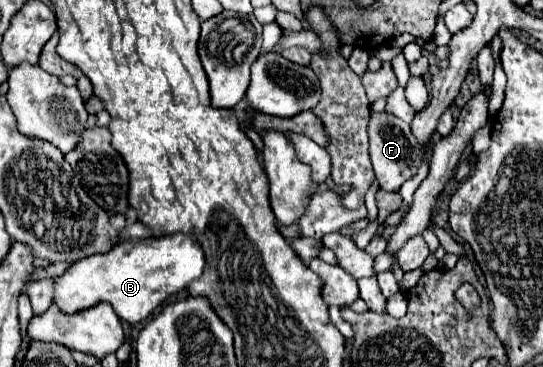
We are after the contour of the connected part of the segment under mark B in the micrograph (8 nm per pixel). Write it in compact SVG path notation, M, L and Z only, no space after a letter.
M177 233L141 241L127 241L115 245L107 253L97 253L71 265L61 277L55 279L53 301L65 313L75 313L93 307L99 301L107 301L123 321L133 325L151 315L151 311L169 295L185 289L191 281L199 279L203 267L205 255L195 235Z

